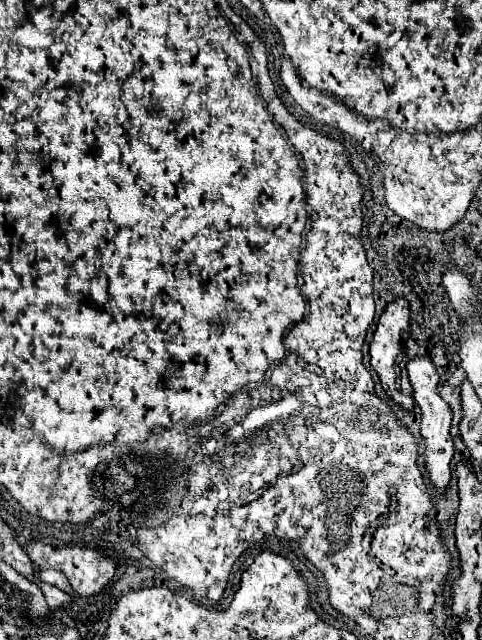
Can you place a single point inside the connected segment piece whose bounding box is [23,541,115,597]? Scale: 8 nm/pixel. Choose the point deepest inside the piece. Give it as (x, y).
(88, 572)

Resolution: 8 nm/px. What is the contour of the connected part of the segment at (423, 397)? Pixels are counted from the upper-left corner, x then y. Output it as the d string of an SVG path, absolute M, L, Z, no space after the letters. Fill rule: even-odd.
M415 355L409 363L407 363L407 373L409 373L409 381L413 385L413 399L421 409L421 437L425 441L425 463L427 463L427 471L429 471L429 479L431 483L439 489L445 491L445 487L449 485L451 479L451 471L449 471L449 463L453 457L453 441L451 441L451 421L453 421L453 413L451 407L441 399L437 385L439 385L439 373L433 365L433 361L425 355Z

